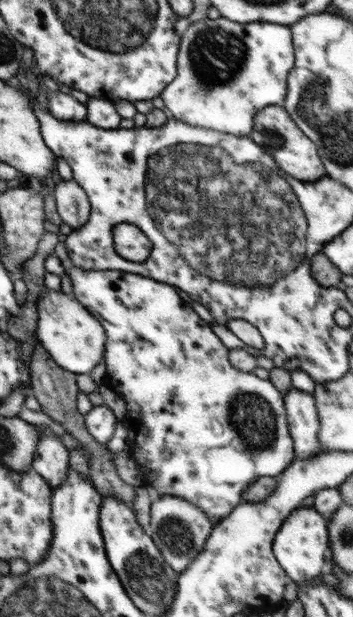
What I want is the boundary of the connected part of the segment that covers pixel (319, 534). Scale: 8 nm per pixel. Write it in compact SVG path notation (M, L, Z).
M305 504L292 510L283 521L279 532L274 536L272 550L290 581L302 587L307 586L308 581L320 578L328 569L329 547L328 521L311 505Z

